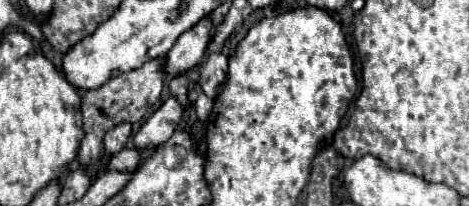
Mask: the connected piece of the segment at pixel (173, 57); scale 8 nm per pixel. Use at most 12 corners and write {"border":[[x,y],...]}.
{"border":[[202,18],[166,54],[170,76],[202,62],[212,38],[212,20]]}

